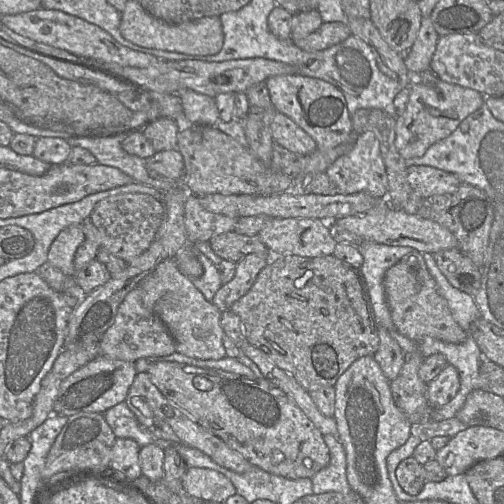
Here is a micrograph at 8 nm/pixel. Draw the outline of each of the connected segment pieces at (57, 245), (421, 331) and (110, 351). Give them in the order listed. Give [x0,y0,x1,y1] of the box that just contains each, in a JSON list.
[[49,225,84,277],[384,251,469,343],[100,287,176,362]]

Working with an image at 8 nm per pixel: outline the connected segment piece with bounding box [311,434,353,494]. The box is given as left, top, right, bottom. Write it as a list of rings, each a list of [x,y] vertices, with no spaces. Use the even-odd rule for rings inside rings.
[[[331,434],[323,435],[323,438],[329,449],[330,461],[311,478],[313,494],[353,491],[347,481],[347,459],[343,444],[337,436]]]

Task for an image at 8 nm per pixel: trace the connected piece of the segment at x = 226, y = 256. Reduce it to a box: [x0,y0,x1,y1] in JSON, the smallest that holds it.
[210,231,268,263]

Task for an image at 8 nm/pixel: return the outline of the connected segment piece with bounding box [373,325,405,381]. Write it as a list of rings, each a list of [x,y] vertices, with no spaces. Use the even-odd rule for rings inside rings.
[[[377,325],[377,333],[379,348],[373,358],[379,364],[386,378],[392,381],[398,376],[404,364],[405,353],[386,328]]]

